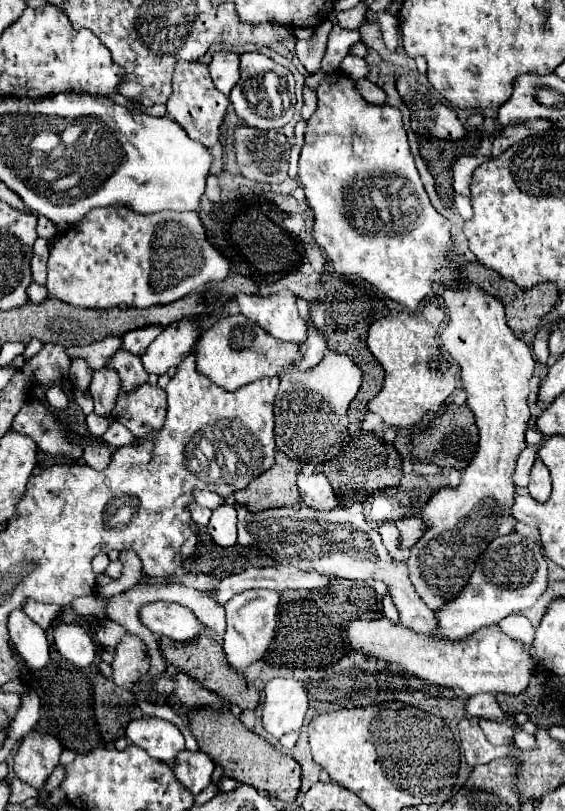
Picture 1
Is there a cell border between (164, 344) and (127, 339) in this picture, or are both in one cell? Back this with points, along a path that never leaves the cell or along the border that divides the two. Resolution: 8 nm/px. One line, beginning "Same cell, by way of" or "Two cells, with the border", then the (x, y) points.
Two cells, with the border (140, 357), (156, 339), (156, 336), (162, 333), (163, 329)

